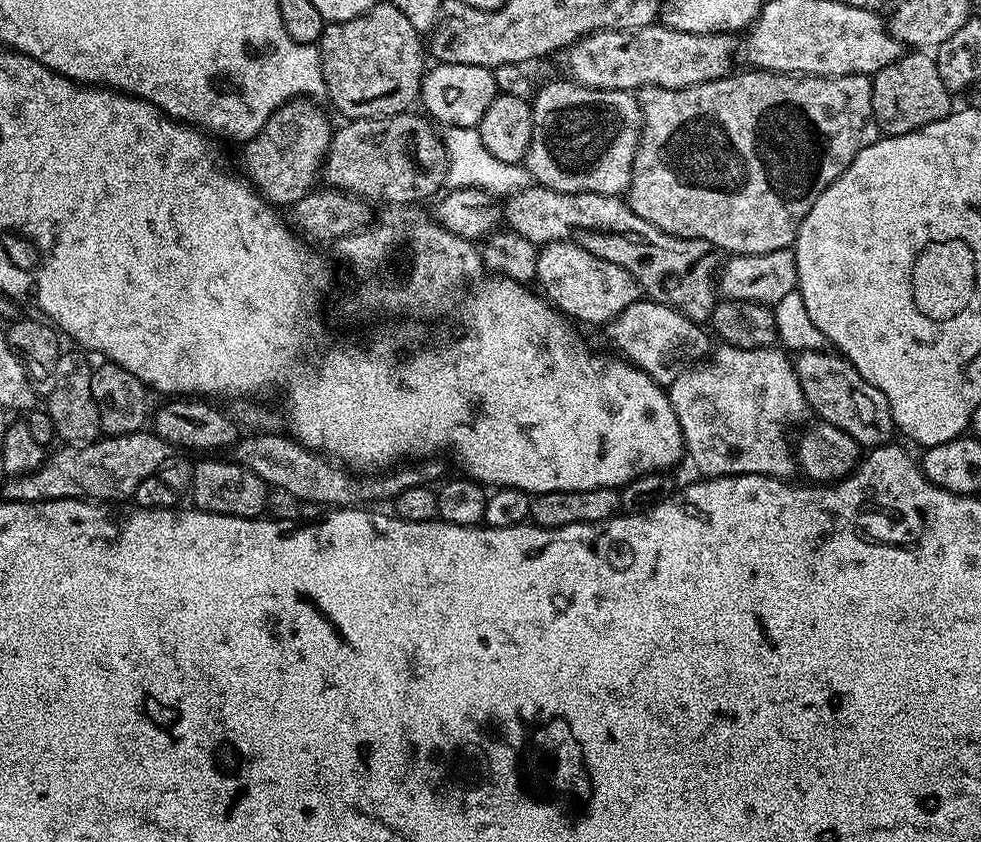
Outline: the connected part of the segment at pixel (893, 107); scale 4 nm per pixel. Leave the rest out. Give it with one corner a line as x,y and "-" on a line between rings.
924,50
909,53
909,56
901,54
893,64
871,77
874,118
884,136
917,132
927,124
946,118
954,108
953,93
949,92
946,82
942,82
935,59

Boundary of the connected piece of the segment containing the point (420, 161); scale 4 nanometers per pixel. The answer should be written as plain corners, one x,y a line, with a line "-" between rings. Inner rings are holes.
401,114
398,116
378,116
375,120
348,120
345,123
345,128
341,130
333,131
332,143
328,146
328,155
324,157
322,165
328,170
329,179
337,187
345,187
350,190
351,193
364,193
364,197
370,202
376,202
376,200
389,200
387,203
392,206
408,206
413,202
420,202
416,200
424,200
427,196
432,196
439,190
440,184
445,183
446,180
446,148
438,137
432,133
433,125
429,123
423,115
412,116
413,114

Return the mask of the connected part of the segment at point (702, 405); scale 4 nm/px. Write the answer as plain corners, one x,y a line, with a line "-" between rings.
720,346
709,362
693,366
683,372
672,384
667,385
668,401
676,415
680,433
684,436
687,455
692,455
696,468
708,478
718,476
774,476
783,477
784,472
794,468
794,456
784,445
784,432
780,423
791,412
805,407
804,391
796,378
796,372
787,351
776,348
737,348

